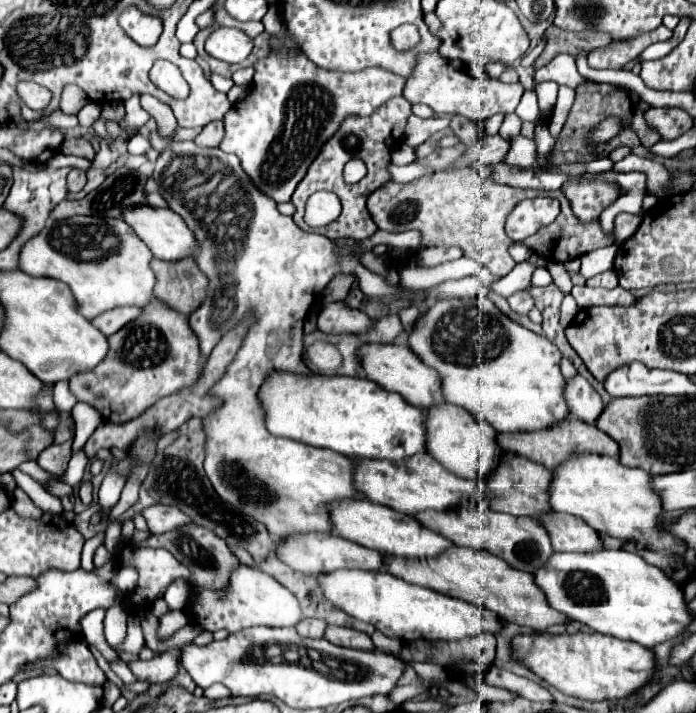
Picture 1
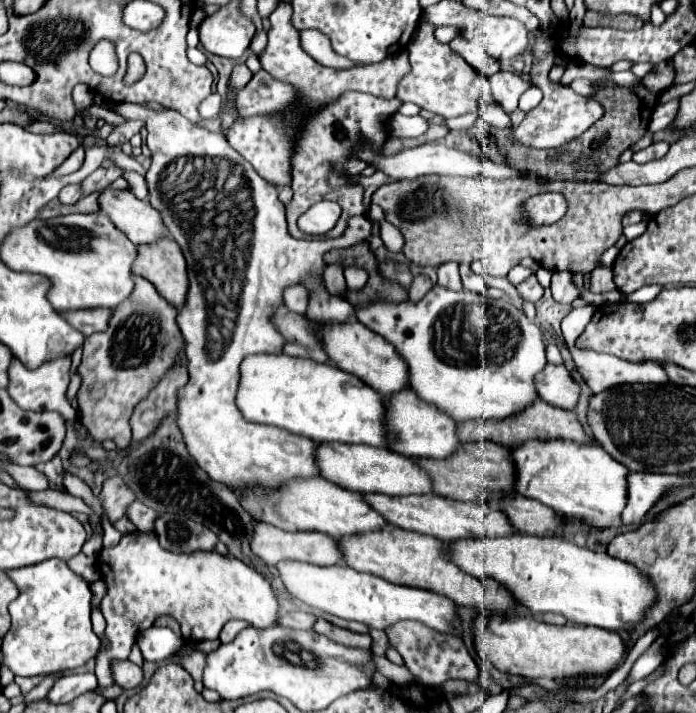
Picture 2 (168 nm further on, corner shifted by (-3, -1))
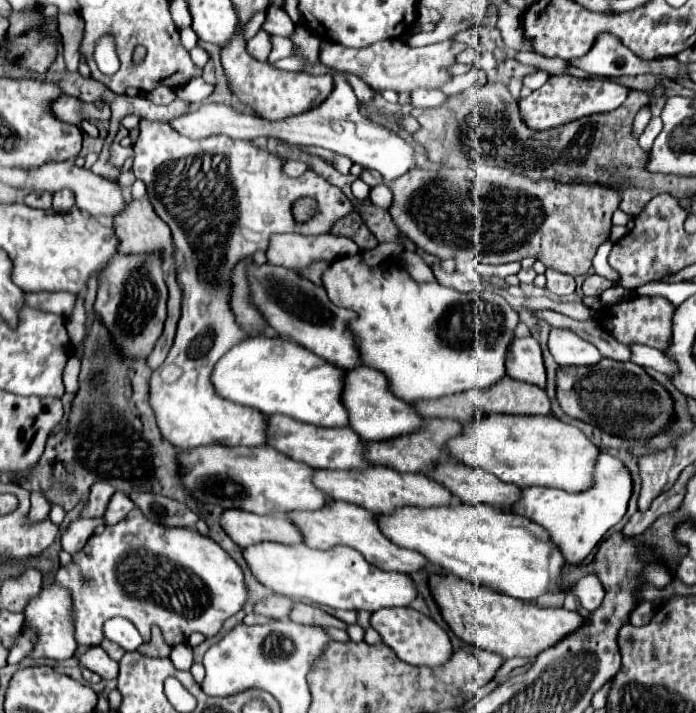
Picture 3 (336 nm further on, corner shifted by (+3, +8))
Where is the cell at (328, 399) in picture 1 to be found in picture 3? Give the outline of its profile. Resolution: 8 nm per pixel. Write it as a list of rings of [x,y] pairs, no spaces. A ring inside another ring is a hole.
[[[253,336],[239,342],[215,364],[211,382],[219,396],[267,416],[285,414],[325,428],[349,426],[349,410],[343,404],[345,372],[287,338]]]

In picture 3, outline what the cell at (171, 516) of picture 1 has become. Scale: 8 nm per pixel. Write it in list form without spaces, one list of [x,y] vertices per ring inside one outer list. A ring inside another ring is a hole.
[[[115,492],[113,498],[111,498],[111,502],[109,502],[109,506],[107,506],[107,512],[103,514],[105,524],[107,524],[107,526],[117,524],[117,522],[123,520],[133,508],[135,508],[135,502],[131,502],[131,498],[129,498],[127,494]]]

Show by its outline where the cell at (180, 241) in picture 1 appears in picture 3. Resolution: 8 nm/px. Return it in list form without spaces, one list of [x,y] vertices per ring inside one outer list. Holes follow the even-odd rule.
[[[65,160],[65,162],[47,162],[47,164],[43,164],[43,166],[39,166],[39,168],[29,168],[27,170],[29,172],[29,178],[27,178],[27,182],[23,184],[25,188],[31,188],[31,190],[41,190],[41,192],[57,192],[57,190],[63,190],[63,188],[67,188],[67,190],[71,190],[71,192],[75,192],[75,204],[85,212],[87,210],[87,214],[91,214],[91,216],[99,216],[99,214],[103,214],[103,216],[117,216],[117,214],[121,214],[125,208],[127,208],[127,204],[129,204],[129,200],[123,196],[123,192],[121,192],[121,186],[115,182],[115,180],[107,180],[107,178],[103,178],[103,176],[97,176],[97,174],[93,174],[91,170],[87,170],[87,168],[79,168],[79,166],[75,166],[71,160]]]

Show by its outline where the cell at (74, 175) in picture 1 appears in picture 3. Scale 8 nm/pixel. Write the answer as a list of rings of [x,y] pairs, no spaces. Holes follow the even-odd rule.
[[[59,190],[53,194],[53,208],[57,212],[65,212],[75,204],[75,194],[71,194],[69,190]]]

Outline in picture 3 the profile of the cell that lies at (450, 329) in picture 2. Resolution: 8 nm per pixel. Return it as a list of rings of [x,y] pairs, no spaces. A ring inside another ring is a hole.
[[[359,254],[331,262],[323,274],[323,286],[335,306],[357,312],[357,320],[351,322],[351,328],[355,330],[355,342],[363,362],[383,372],[389,378],[393,392],[399,398],[405,398],[405,402],[437,400],[467,390],[487,390],[487,386],[495,386],[495,382],[507,376],[505,362],[509,346],[515,340],[519,314],[495,292],[483,290],[463,294],[437,282],[419,284],[399,266],[397,260],[369,268],[361,262]]]

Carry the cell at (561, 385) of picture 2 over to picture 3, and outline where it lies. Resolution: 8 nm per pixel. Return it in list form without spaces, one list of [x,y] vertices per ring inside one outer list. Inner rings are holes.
[[[515,338],[507,358],[507,374],[513,380],[529,382],[545,388],[547,374],[543,364],[543,352],[535,338]]]

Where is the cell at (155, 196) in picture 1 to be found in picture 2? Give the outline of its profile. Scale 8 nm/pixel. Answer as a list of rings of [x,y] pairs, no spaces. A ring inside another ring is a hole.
[[[125,173],[125,179],[129,181],[129,189],[141,199],[141,201],[145,201],[148,198],[149,191],[147,185],[145,185],[145,179],[141,177],[141,175],[137,175],[137,173]]]

